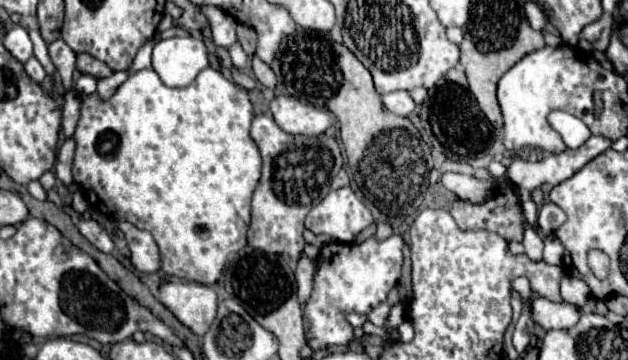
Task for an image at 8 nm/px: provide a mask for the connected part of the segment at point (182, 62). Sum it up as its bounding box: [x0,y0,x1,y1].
[153,35,207,87]

